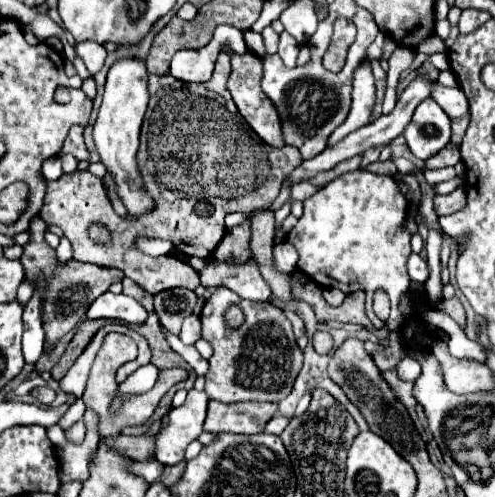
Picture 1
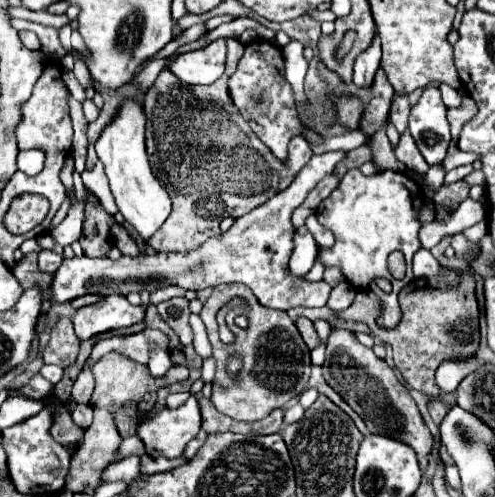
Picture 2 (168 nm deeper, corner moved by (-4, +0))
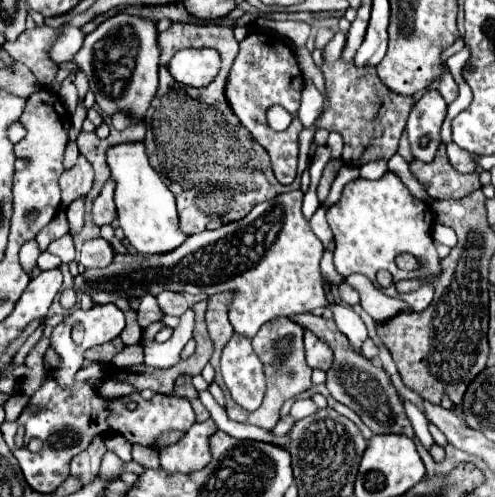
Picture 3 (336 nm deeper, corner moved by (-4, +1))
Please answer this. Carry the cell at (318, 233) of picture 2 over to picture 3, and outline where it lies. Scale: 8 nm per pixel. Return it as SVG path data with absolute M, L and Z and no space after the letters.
M325 250L323 258L321 258L321 276L325 280L329 280L331 284L339 284L345 280L345 276L341 276L337 270L335 270L335 264L333 264L333 252Z

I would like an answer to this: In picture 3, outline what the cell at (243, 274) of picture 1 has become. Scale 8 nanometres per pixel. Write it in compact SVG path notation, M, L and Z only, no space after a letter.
M293 190L281 196L275 196L267 202L257 204L245 218L229 222L219 230L205 230L201 234L189 236L181 246L165 254L115 254L113 262L105 268L89 268L73 276L75 288L91 296L95 304L115 302L119 298L133 298L153 294L157 296L163 290L187 292L187 294L217 294L223 290L235 290L237 296L229 308L229 322L237 334L253 338L261 324L277 316L295 316L301 312L317 312L329 306L329 300L323 292L323 278L319 272L319 260L323 256L323 246L317 236L311 232L309 224L301 214L303 192Z

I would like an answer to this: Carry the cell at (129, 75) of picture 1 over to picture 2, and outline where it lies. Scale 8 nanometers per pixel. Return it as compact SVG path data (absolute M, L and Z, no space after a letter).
M127 99L121 105L115 119L105 127L99 141L95 143L95 151L105 165L105 175L109 179L109 187L119 207L119 213L139 233L143 241L149 241L149 237L169 217L171 199L149 167L149 159L145 151L145 113L137 101Z

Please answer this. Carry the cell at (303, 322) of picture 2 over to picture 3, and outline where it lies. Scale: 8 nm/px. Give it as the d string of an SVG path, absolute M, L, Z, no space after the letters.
M305 330L305 354L307 354L307 364L311 368L321 368L327 370L333 360L331 348L319 340L311 330Z

